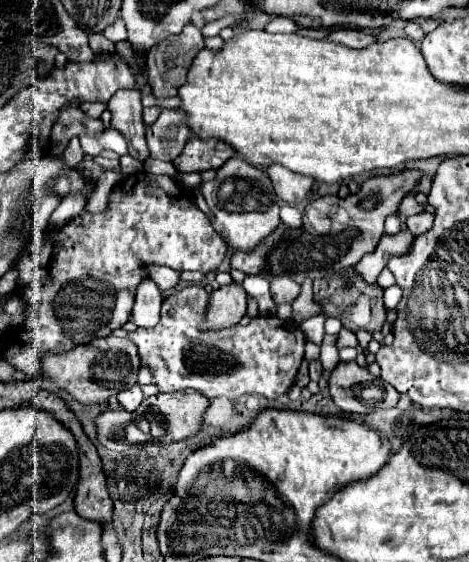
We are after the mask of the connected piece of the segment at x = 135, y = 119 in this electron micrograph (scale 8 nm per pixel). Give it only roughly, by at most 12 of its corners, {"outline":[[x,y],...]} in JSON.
{"outline":[[139,87],[107,103],[111,127],[123,133],[129,155],[145,161],[147,141]]}

